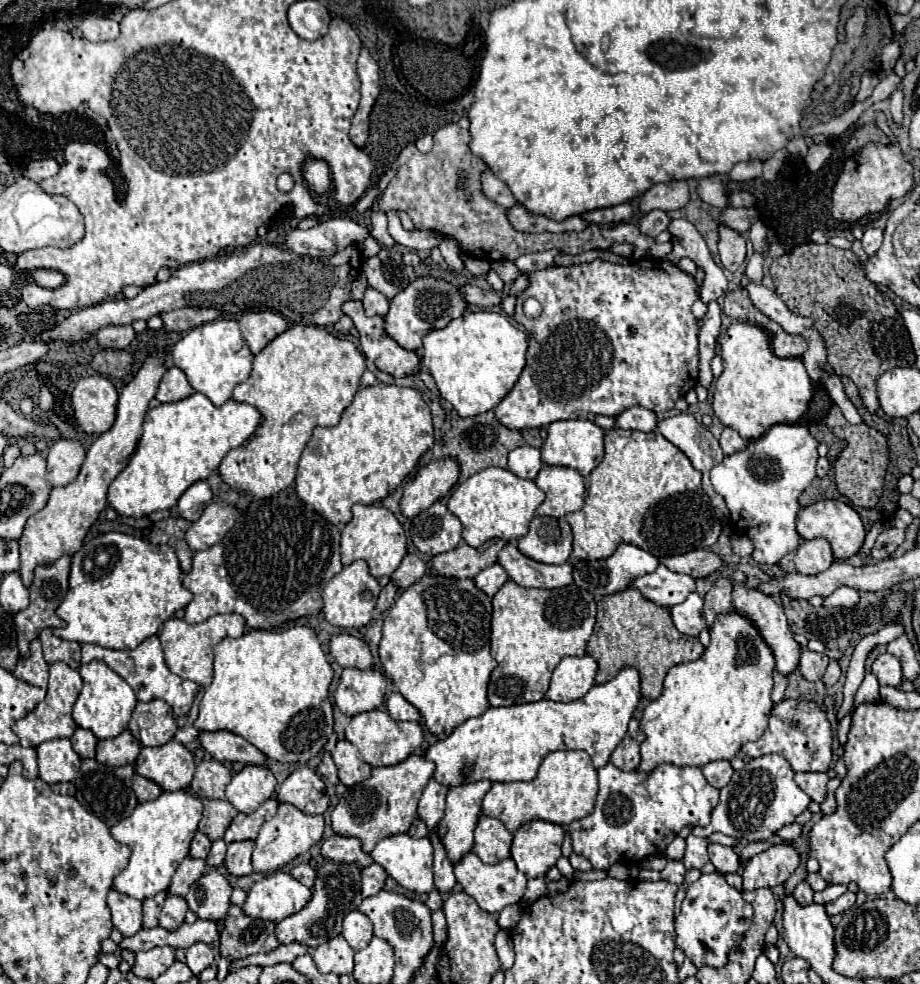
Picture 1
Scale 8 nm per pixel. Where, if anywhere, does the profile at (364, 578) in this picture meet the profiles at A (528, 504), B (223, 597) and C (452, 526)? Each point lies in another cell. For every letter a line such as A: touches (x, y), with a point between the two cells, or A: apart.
A: apart
B: touches (325, 586)
C: apart

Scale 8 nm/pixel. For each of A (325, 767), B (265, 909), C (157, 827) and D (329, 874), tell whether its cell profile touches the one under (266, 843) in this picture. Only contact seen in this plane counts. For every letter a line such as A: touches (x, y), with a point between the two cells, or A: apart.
A: apart
B: touches (270, 872)
C: apart
D: apart

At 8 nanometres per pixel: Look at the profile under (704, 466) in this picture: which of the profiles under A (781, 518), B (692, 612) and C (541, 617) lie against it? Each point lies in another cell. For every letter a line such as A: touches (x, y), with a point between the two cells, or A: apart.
A: touches (715, 488)
B: apart
C: apart

